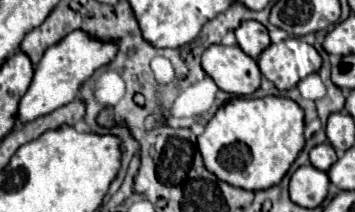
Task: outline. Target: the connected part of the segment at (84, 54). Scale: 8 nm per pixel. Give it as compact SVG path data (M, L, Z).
M72 30L68 36L64 36L64 40L60 40L60 44L54 44L52 48L48 48L48 52L44 52L42 60L34 68L32 84L20 100L18 120L20 122L34 120L38 116L44 116L44 114L72 102L74 98L78 98L80 86L98 68L108 66L114 60L114 56L116 56L116 44L112 44L112 40L108 40L108 42L92 40L92 36L88 36L88 32Z

